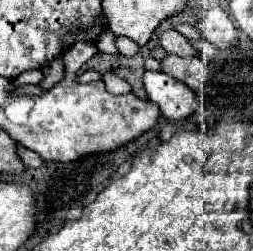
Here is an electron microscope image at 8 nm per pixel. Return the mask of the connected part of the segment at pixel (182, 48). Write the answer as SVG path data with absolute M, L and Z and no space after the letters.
M166 30L166 32L162 32L162 36L160 36L160 46L166 50L166 52L170 52L170 54L178 54L178 56L196 56L196 50L188 44L188 40L182 36L182 34L178 34L176 30Z

